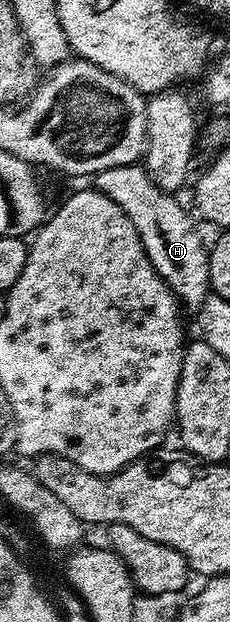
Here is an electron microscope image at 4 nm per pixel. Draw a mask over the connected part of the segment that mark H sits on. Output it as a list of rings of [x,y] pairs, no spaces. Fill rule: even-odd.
[[[142,164],[118,165],[112,169],[106,169],[100,173],[94,174],[94,188],[104,193],[113,203],[117,203],[125,215],[133,223],[133,227],[139,232],[141,243],[153,263],[155,272],[160,279],[165,282],[175,294],[180,306],[184,310],[192,309],[198,311],[203,308],[205,299],[212,292],[211,288],[211,263],[209,260],[209,249],[205,244],[203,246],[203,237],[199,234],[199,229],[195,226],[196,218],[186,213],[181,206],[175,202],[176,198],[170,193],[163,192],[153,183],[153,179],[147,173]]]

